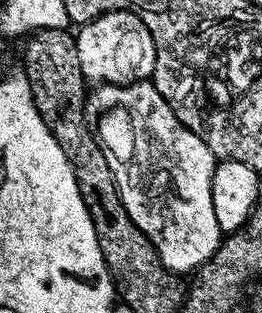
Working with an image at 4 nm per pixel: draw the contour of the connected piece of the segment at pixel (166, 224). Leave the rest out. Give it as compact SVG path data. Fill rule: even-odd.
M151 80L131 82L127 86L96 85L88 93L86 111L87 117L93 120L94 132L112 169L129 219L152 242L164 268L182 276L198 270L212 258L221 241L211 187L217 165L215 153L203 138L183 126Z

